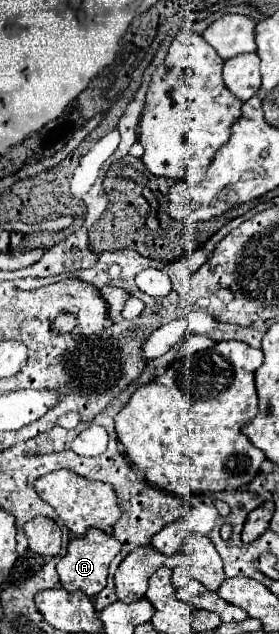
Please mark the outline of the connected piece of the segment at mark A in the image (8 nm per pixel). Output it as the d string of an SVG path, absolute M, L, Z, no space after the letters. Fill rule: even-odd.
M90 529L82 539L72 539L68 545L66 555L58 561L56 569L60 575L60 583L66 591L82 591L88 597L98 595L106 587L108 577L108 565L110 561L120 553L120 541L114 535L108 535L100 529Z

